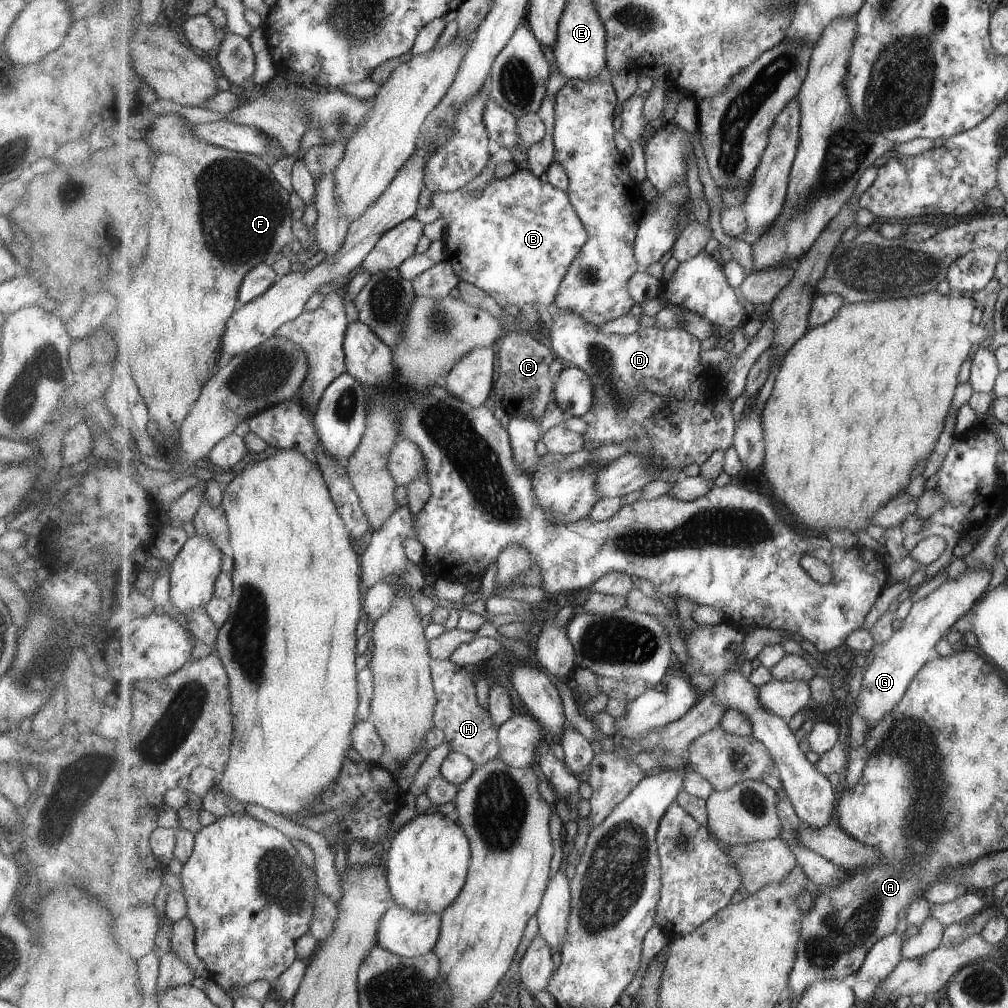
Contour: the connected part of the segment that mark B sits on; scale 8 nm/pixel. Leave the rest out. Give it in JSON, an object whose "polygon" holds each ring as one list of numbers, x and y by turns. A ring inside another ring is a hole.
{"polygon":[[525,167,504,179,487,182,479,194,474,191,433,193,433,197,426,194,425,202,438,208,441,214,437,229,445,235,443,258,451,263,460,280,483,290,502,308,521,308,535,302,551,308,568,268,589,240,588,228,577,214,569,194]]}

